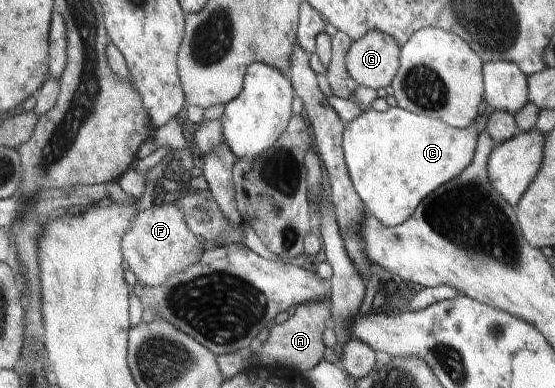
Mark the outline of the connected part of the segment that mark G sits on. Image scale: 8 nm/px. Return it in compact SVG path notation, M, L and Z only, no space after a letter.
M370 31L369 35L353 41L346 55L347 71L360 86L373 90L392 87L401 67L401 49L388 33Z

